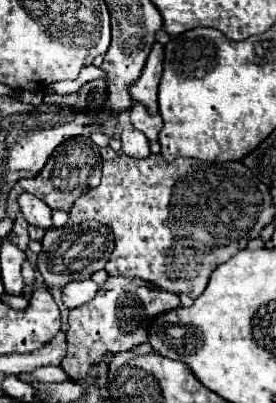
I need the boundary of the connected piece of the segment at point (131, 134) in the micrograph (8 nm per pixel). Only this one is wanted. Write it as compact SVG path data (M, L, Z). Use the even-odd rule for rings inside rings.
M127 128L121 134L121 142L123 142L123 154L133 156L133 158L145 158L149 156L149 140L145 138L143 132L135 130L135 128Z

